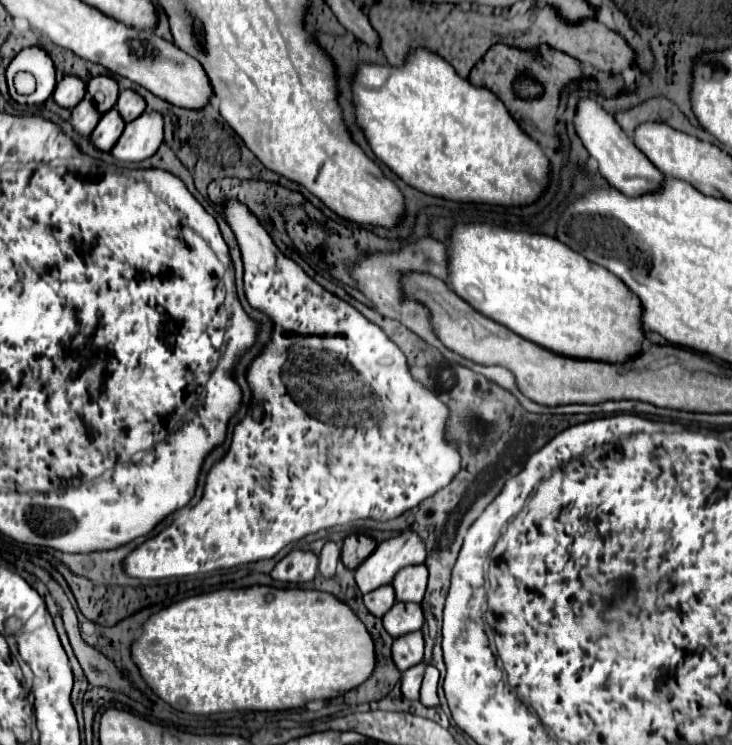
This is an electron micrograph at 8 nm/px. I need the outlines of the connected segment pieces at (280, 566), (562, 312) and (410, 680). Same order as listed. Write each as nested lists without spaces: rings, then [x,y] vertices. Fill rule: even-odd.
[[[294,550],[276,564],[270,576],[286,584],[306,584],[314,580],[316,572],[318,572],[318,558],[312,552]]]
[[[484,222],[456,224],[446,242],[450,288],[472,304],[480,314],[504,324],[512,332],[562,356],[620,362],[640,348],[644,336],[640,326],[638,298],[620,280],[598,264],[588,262],[566,244],[544,234],[508,230]]]
[[[416,664],[402,674],[402,694],[408,700],[418,700],[422,676],[424,676],[424,664]]]

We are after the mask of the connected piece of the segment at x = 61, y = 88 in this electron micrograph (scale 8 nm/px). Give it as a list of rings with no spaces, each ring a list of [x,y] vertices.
[[[64,76],[62,82],[56,84],[56,90],[52,94],[52,98],[56,100],[58,106],[62,108],[74,108],[82,98],[86,96],[86,84],[82,80],[78,80],[76,76]]]

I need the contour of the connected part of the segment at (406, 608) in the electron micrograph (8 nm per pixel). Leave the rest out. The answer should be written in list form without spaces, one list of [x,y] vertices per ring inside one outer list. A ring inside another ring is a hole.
[[[396,602],[386,616],[382,618],[386,632],[392,638],[400,638],[404,634],[416,632],[422,628],[424,624],[424,616],[422,616],[422,608],[420,604],[404,604],[404,602]]]

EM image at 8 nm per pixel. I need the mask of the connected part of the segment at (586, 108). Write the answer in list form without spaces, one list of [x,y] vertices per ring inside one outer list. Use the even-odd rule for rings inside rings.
[[[580,96],[576,100],[576,112],[574,112],[574,130],[578,138],[582,140],[584,148],[588,150],[590,158],[598,162],[600,174],[620,192],[626,196],[638,196],[644,192],[654,190],[660,184],[662,172],[632,144],[632,140],[622,132],[618,122],[612,118],[610,112],[606,112],[596,100],[590,100],[586,96]]]

